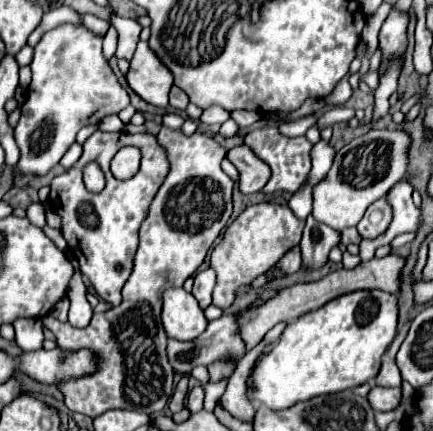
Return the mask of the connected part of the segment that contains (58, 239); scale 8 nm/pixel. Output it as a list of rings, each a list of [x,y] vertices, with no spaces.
[[[45,225],[45,227],[43,227],[43,231],[59,249],[61,249],[62,251],[67,251],[67,242],[65,241],[60,230]]]

